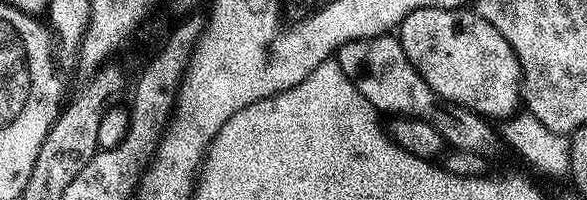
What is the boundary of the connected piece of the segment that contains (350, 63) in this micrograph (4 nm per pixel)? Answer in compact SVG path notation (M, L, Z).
M398 36L362 37L350 41L339 48L337 60L348 79L355 82L361 95L365 95L365 99L369 99L380 114L399 113L395 115L403 119L424 121L441 134L448 146L477 152L488 158L492 156L495 129L491 125L494 124L482 113L437 95L437 91L433 91L433 87L429 87L429 83L425 83L422 75L415 70L413 63L409 63L409 55L405 55Z

